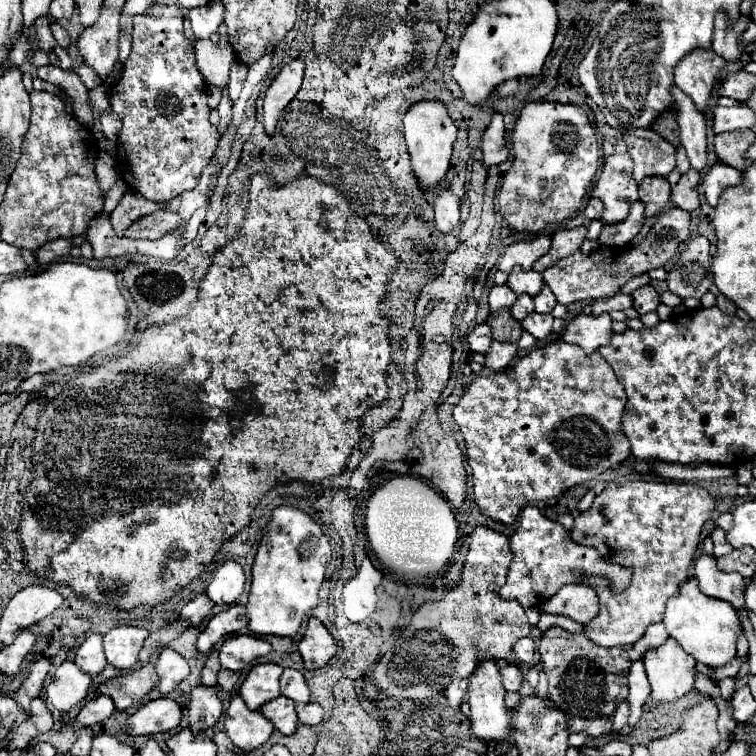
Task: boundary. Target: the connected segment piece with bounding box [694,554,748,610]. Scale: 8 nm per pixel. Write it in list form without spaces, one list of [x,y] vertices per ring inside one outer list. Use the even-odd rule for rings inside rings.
[[[702,554],[694,564],[694,574],[700,582],[700,590],[706,596],[726,600],[736,610],[744,608],[744,592],[748,580],[736,572],[720,572],[716,568],[716,558]]]

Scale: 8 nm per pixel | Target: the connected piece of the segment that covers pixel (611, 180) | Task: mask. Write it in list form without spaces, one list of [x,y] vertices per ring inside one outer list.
[[[628,152],[612,154],[604,160],[592,196],[600,198],[604,204],[600,218],[604,224],[622,222],[628,216],[630,204],[638,200],[638,184],[632,178],[632,160]]]

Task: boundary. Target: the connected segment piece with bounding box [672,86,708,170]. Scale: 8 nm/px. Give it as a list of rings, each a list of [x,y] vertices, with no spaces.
[[[676,86],[672,88],[674,110],[678,112],[678,128],[680,128],[680,144],[686,148],[690,164],[694,170],[702,170],[706,166],[706,118],[696,106],[692,106],[692,98],[680,92]]]

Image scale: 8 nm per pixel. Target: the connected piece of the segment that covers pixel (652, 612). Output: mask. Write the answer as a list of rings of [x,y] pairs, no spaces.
[[[608,482],[602,494],[596,496],[590,510],[582,512],[574,520],[574,528],[570,530],[570,538],[578,544],[592,546],[600,552],[604,560],[616,562],[624,568],[632,570],[632,582],[626,590],[614,594],[608,588],[606,578],[582,578],[582,584],[592,586],[598,594],[598,614],[584,624],[584,634],[598,646],[612,648],[612,646],[626,646],[634,644],[650,624],[660,622],[664,618],[666,600],[676,596],[680,582],[688,578],[688,568],[694,560],[696,546],[700,542],[700,530],[704,522],[712,516],[714,500],[706,488],[696,484],[676,484],[676,482],[626,482],[622,486]]]

